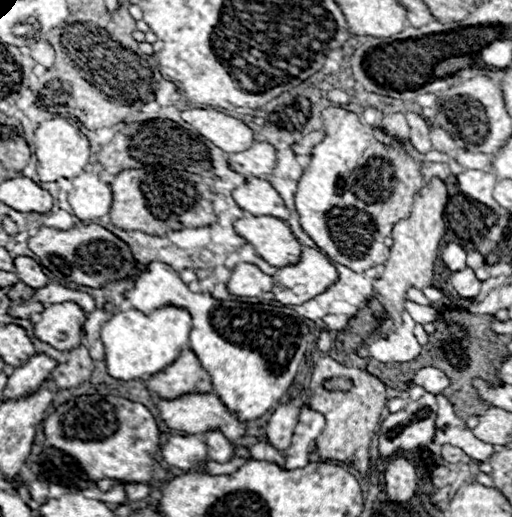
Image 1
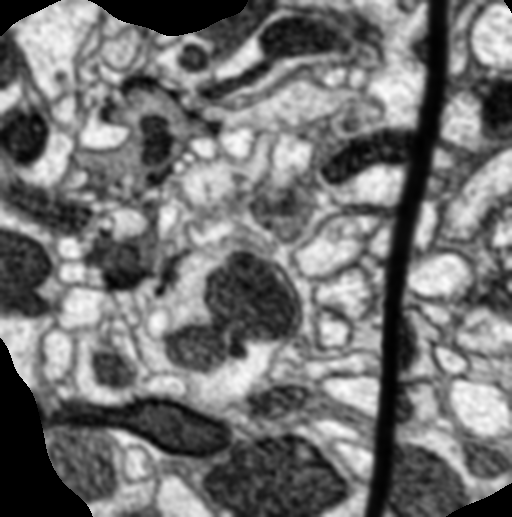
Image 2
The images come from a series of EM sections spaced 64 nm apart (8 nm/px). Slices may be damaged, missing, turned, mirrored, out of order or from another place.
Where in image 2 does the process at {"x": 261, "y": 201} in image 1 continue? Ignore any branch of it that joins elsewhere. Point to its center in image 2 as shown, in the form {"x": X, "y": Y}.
{"x": 335, "y": 331}

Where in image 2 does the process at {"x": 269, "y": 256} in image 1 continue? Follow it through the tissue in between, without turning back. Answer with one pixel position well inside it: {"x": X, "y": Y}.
{"x": 347, "y": 290}

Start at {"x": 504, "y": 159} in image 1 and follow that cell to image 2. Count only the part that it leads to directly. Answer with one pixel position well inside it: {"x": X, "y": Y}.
{"x": 85, "y": 308}

